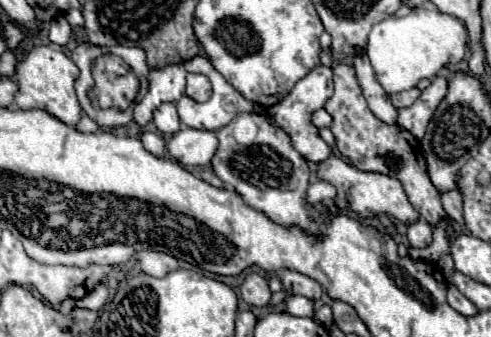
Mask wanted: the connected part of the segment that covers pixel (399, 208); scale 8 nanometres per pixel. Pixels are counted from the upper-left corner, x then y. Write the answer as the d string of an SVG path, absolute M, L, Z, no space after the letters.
M329 156L325 162L319 162L317 164L317 176L337 188L337 198L333 200L335 206L337 206L337 212L339 212L339 202L345 202L347 208L351 208L357 214L357 218L363 218L363 220L375 218L379 214L387 214L387 216L393 216L393 218L397 218L405 224L417 222L417 210L407 200L407 196L403 192L403 186L399 184L397 178L377 174L377 172L357 170L355 166L343 162L337 156Z

